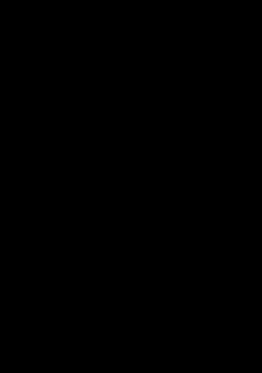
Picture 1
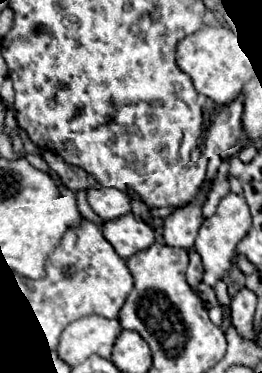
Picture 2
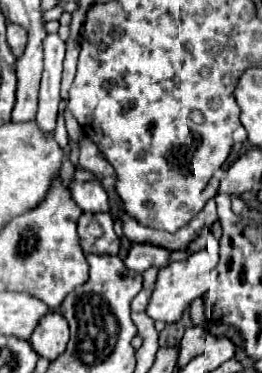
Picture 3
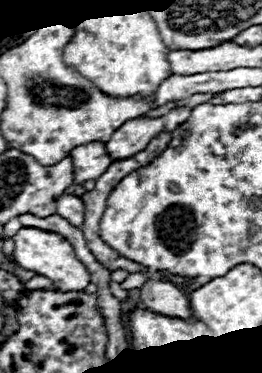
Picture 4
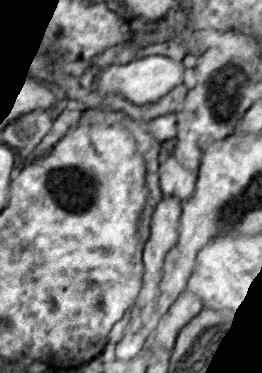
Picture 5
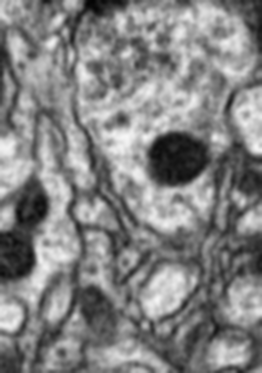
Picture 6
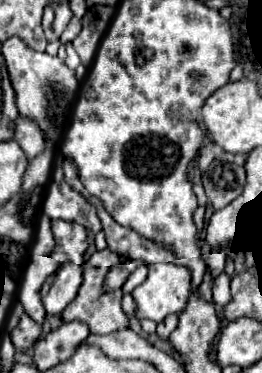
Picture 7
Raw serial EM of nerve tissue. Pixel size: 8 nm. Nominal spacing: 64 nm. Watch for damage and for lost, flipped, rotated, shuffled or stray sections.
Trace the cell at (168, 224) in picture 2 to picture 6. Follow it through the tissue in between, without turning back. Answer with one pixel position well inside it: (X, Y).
(128, 259)

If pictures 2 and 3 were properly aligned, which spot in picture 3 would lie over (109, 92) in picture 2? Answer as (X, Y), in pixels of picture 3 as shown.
(163, 102)

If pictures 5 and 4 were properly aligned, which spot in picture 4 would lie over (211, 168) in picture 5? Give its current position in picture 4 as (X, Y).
(62, 142)

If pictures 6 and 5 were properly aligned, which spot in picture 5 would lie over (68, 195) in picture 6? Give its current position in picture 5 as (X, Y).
(190, 211)

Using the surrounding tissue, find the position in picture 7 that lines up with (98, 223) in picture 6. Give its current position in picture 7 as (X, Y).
(76, 219)

